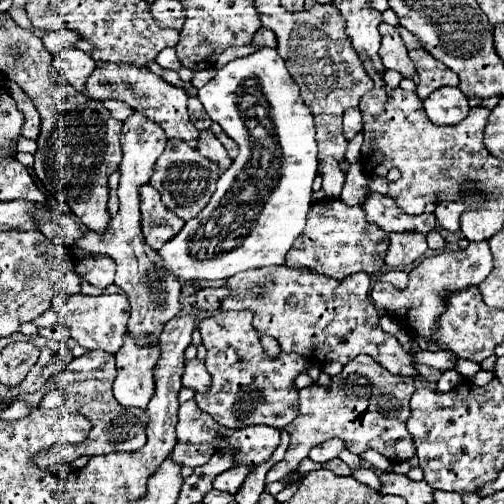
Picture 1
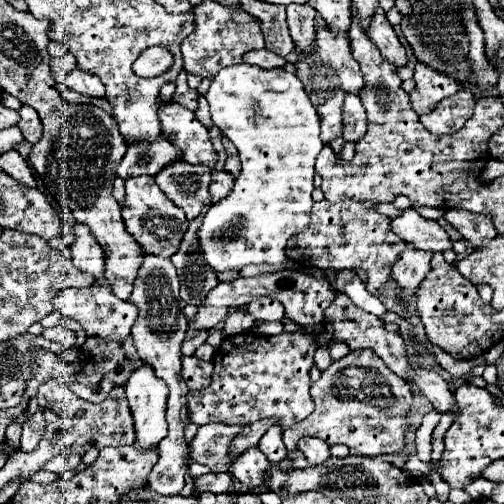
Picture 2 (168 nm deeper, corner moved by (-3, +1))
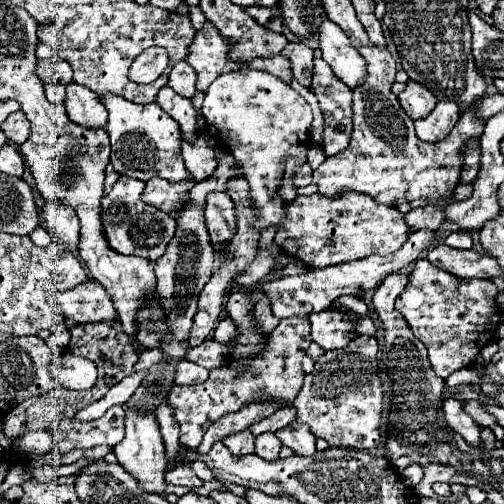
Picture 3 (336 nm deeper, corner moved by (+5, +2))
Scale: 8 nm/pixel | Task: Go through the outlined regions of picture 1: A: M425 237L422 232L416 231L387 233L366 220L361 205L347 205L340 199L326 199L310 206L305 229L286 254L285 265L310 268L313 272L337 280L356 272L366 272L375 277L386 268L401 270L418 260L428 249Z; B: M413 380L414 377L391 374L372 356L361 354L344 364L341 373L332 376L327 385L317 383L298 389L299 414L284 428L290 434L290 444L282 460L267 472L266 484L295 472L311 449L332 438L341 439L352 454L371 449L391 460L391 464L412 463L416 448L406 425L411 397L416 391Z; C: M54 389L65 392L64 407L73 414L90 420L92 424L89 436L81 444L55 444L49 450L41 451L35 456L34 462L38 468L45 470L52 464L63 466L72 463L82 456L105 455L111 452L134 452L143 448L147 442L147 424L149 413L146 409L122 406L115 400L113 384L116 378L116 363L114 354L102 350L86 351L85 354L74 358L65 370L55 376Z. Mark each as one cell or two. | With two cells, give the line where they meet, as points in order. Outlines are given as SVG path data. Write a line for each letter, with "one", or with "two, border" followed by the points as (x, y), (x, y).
A: two, border (389, 233), (387, 250), (383, 255), (386, 267)
B: one
C: one

